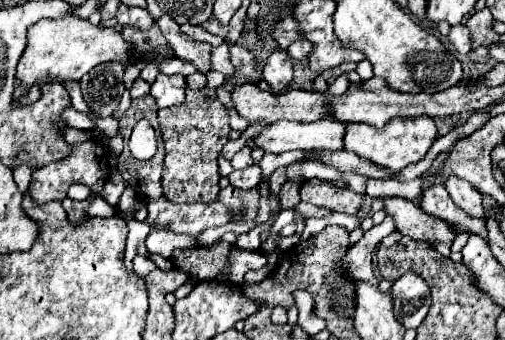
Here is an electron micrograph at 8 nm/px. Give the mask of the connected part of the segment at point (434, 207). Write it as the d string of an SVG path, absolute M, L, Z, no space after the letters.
M433 185L421 193L421 209L429 215L449 221L455 227L455 231L469 231L469 233L477 233L483 239L487 239L485 219L475 219L475 217L465 215L453 203L453 199L449 197L449 193L443 185Z

